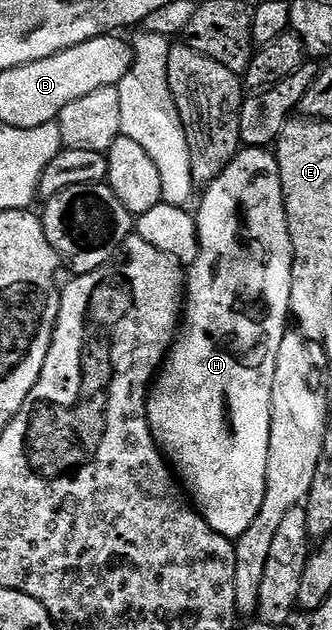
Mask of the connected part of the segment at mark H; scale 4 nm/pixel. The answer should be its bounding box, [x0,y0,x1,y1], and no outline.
[149,148,293,539]

